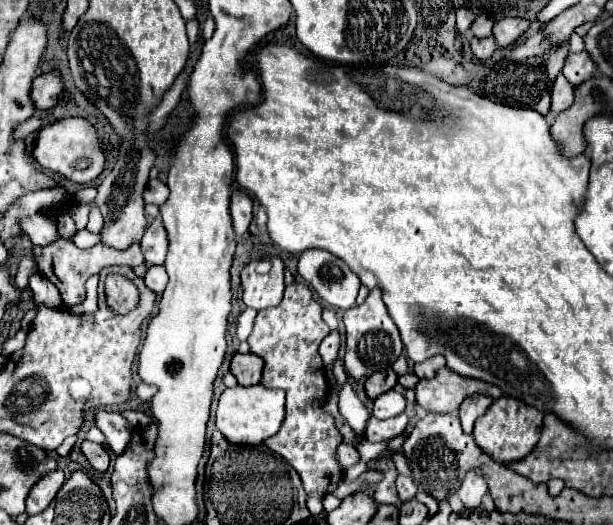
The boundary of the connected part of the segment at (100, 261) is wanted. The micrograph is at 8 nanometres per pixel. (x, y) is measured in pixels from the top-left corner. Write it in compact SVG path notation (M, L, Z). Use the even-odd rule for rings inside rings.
M58 240L54 244L48 244L44 248L40 246L34 246L32 250L34 258L36 258L36 264L40 268L40 274L44 274L54 286L58 286L60 290L60 296L62 296L62 302L66 306L74 306L74 304L82 304L84 298L86 298L86 288L84 288L84 282L98 274L104 266L112 266L112 264L118 264L118 262L126 262L126 264L132 264L132 266L138 266L140 262L144 262L144 256L140 252L140 244L136 242L136 246L130 246L128 250L112 250L112 246L104 246L104 244L96 244L94 248L88 248L88 250L80 250L76 248L72 242L64 242L64 240Z

